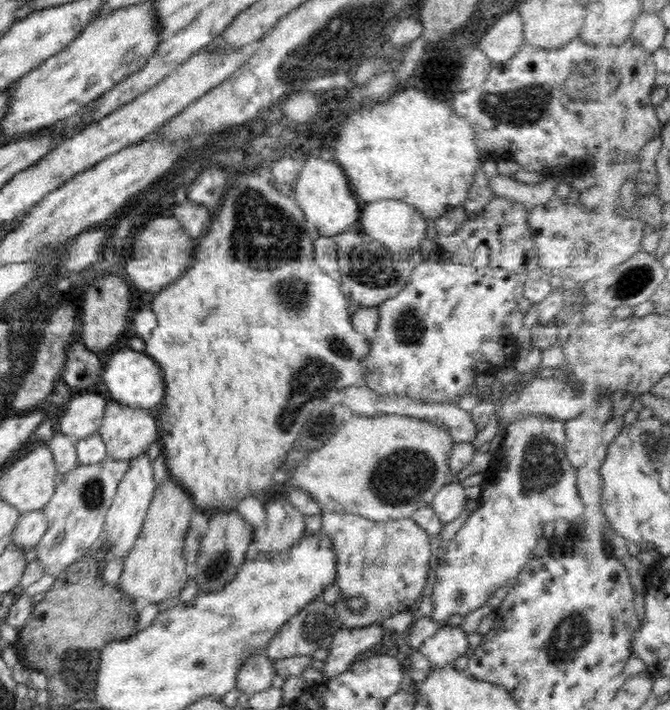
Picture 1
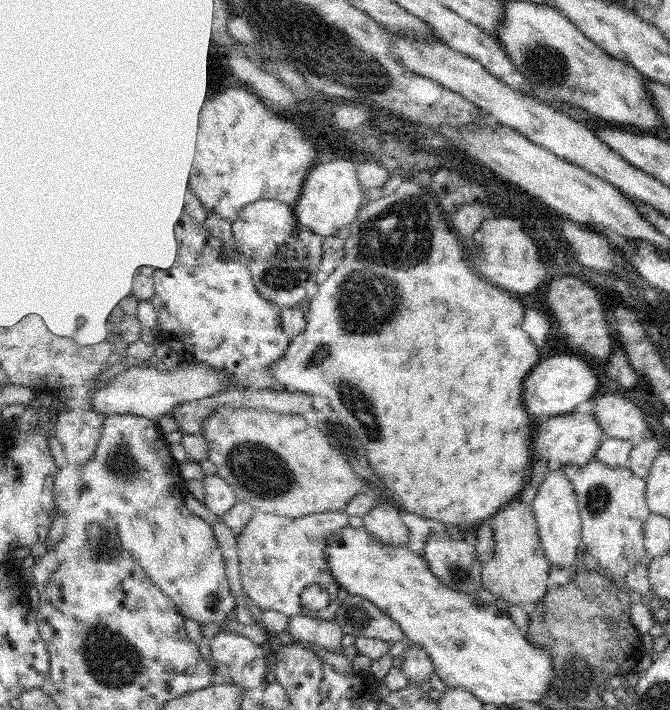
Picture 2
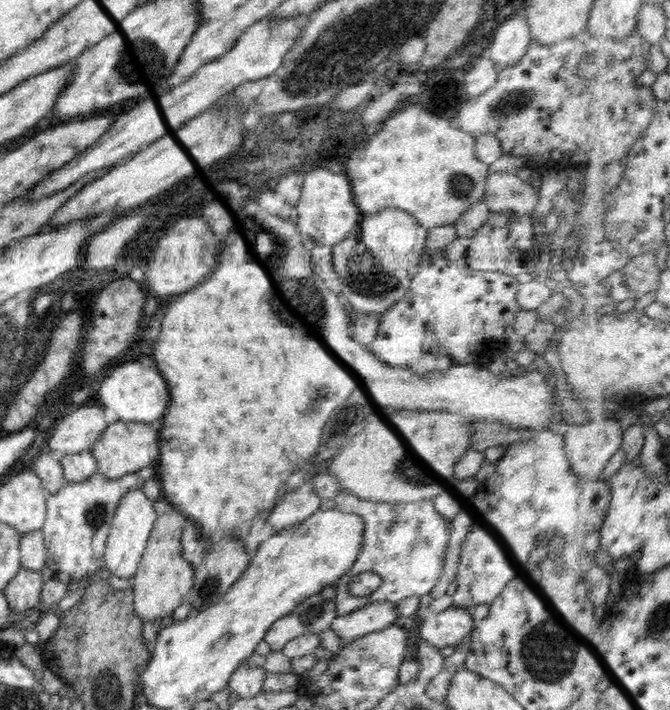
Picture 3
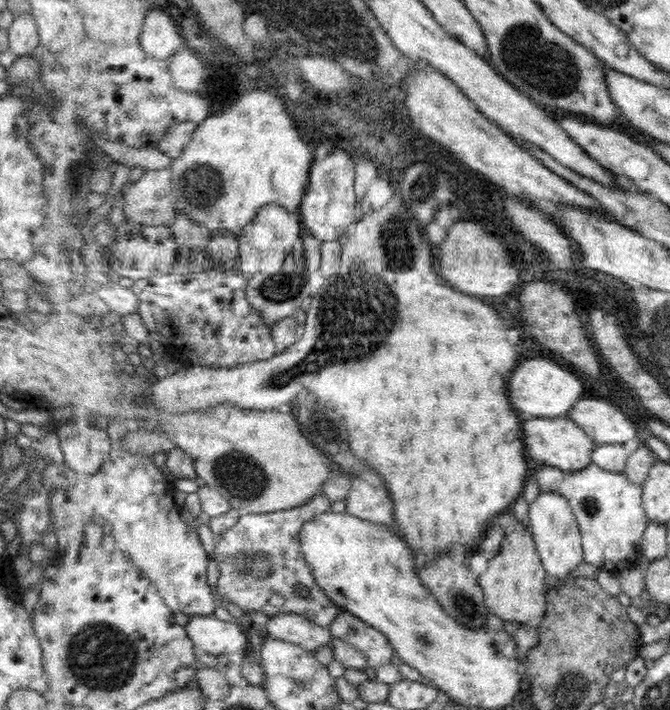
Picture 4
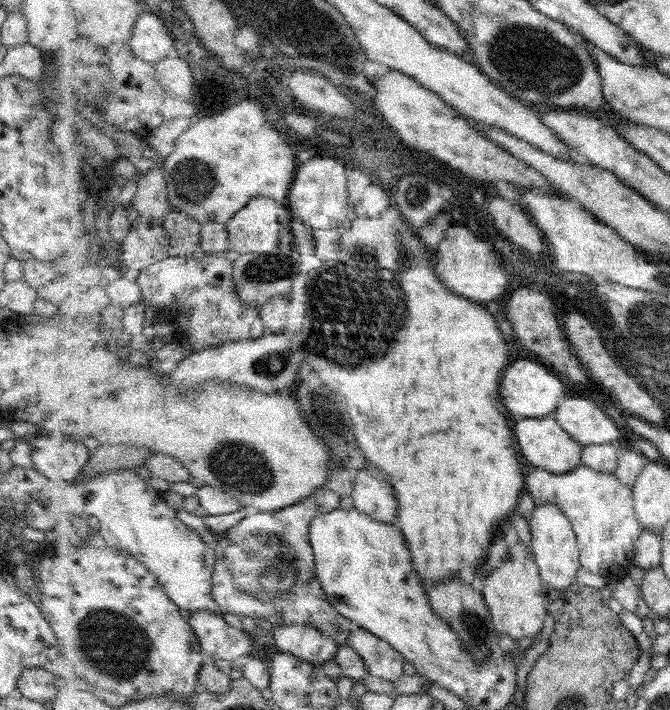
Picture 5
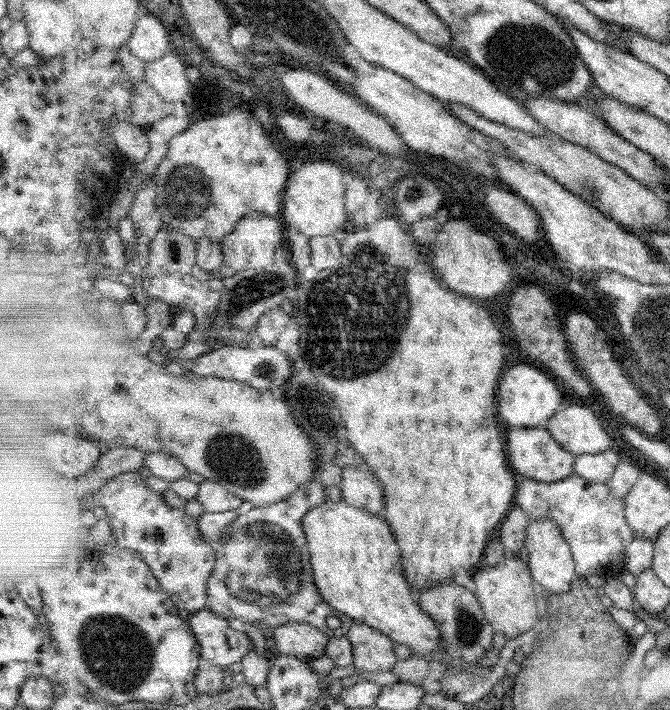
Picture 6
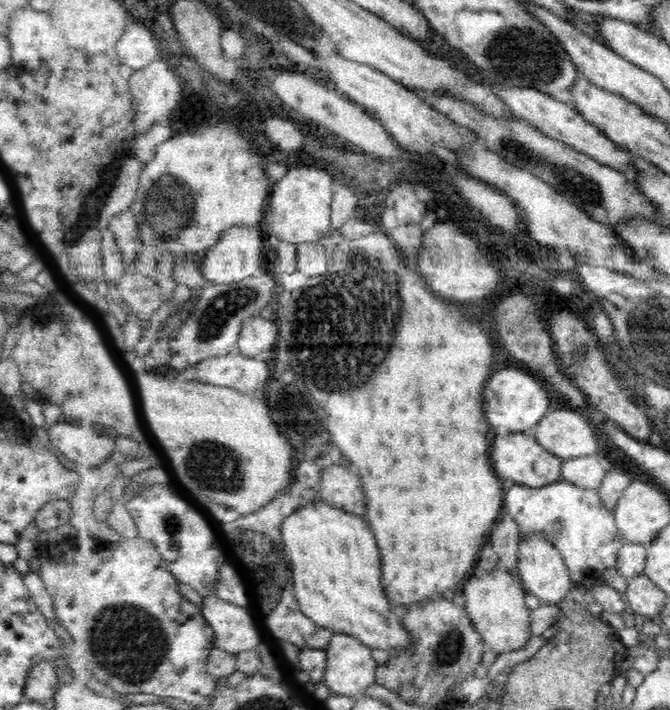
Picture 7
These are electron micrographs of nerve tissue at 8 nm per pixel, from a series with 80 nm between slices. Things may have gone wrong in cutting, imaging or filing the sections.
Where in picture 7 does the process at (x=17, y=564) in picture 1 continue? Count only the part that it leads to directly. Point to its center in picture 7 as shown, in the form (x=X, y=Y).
(x=648, y=599)

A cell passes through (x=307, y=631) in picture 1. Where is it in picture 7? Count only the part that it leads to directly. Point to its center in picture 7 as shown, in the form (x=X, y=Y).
(x=350, y=672)

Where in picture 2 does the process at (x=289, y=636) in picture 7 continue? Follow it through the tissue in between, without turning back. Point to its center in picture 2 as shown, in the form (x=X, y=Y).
(x=280, y=556)

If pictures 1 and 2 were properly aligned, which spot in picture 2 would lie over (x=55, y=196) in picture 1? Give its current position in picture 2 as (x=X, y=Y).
(x=626, y=199)

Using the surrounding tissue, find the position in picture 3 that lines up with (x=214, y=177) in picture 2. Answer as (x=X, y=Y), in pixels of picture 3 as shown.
(x=440, y=185)

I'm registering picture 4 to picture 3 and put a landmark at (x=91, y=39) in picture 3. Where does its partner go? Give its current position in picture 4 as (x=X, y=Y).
(x=603, y=56)

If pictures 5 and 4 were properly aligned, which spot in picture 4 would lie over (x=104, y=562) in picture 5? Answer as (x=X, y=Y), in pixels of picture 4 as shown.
(x=106, y=568)

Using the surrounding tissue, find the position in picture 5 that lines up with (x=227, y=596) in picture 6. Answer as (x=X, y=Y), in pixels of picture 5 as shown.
(x=225, y=594)

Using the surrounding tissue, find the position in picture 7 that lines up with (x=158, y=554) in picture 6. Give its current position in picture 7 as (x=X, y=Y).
(x=174, y=544)

